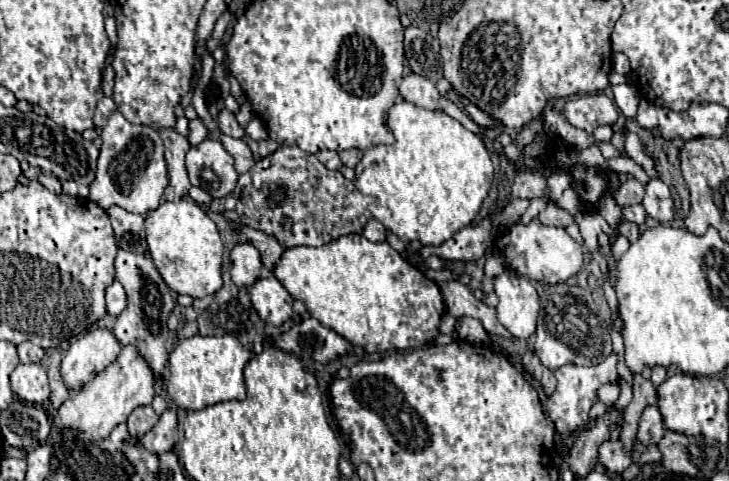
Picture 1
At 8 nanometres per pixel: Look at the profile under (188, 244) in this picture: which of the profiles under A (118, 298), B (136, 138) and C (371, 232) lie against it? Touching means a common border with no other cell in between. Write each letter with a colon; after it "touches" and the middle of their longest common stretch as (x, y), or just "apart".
A: apart
B: touches (151, 211)
C: apart

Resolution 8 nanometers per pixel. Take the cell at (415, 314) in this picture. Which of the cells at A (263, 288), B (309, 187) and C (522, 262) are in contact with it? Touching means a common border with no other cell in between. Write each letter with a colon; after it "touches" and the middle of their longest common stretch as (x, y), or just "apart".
A: touches (283, 285)
B: touches (325, 243)
C: apart

